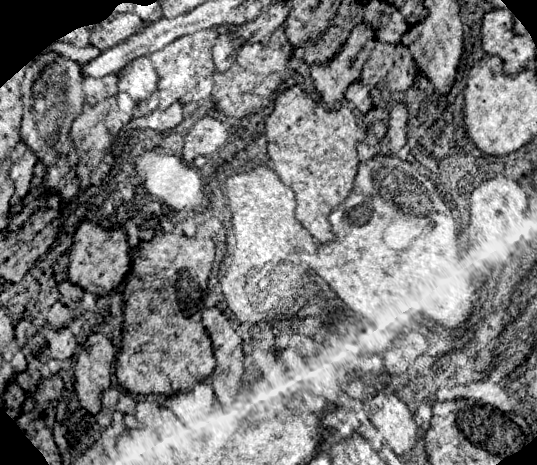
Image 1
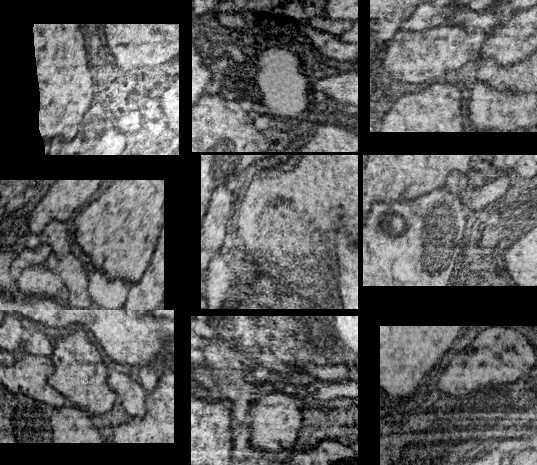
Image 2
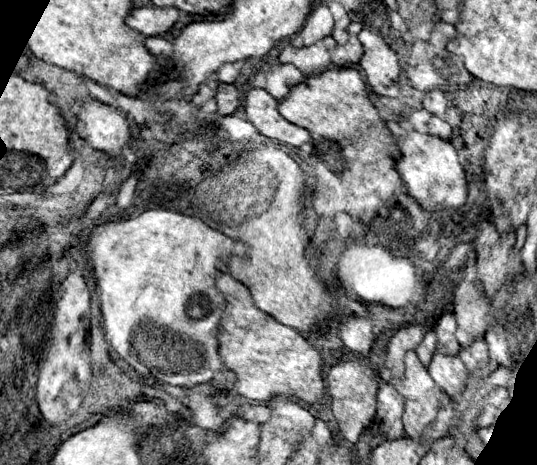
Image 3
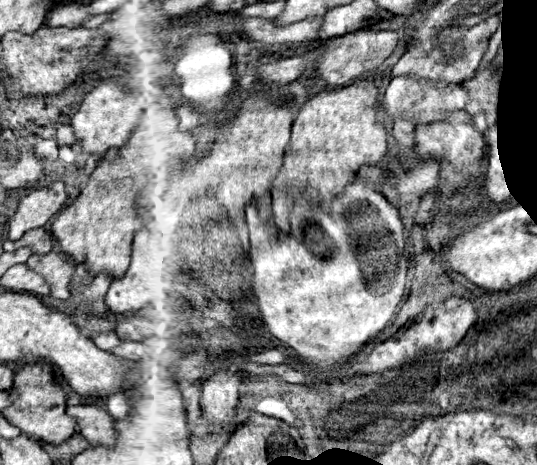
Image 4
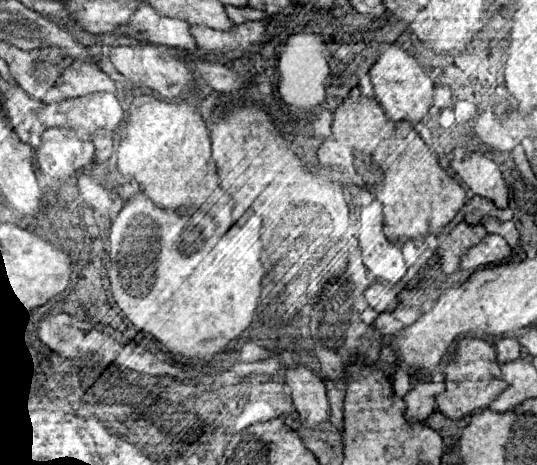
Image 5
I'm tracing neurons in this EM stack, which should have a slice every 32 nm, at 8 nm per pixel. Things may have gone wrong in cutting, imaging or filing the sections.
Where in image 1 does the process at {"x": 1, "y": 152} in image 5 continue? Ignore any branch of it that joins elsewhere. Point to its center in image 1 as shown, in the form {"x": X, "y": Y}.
{"x": 437, "y": 44}

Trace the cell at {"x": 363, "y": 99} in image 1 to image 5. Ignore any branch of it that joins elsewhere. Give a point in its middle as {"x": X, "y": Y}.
{"x": 103, "y": 140}

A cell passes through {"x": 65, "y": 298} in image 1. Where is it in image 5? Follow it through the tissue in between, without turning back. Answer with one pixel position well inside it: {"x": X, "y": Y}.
{"x": 442, "y": 97}

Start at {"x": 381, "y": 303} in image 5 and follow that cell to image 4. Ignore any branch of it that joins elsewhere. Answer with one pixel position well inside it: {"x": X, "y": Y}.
{"x": 138, "y": 329}

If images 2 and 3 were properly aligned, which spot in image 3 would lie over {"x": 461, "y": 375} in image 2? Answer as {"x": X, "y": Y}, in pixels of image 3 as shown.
{"x": 72, "y": 304}

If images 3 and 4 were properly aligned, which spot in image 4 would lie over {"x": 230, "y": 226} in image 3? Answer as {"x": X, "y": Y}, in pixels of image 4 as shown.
{"x": 242, "y": 244}

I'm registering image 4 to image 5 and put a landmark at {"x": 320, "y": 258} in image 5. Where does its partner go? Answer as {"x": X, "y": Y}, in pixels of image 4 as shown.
{"x": 190, "y": 268}

